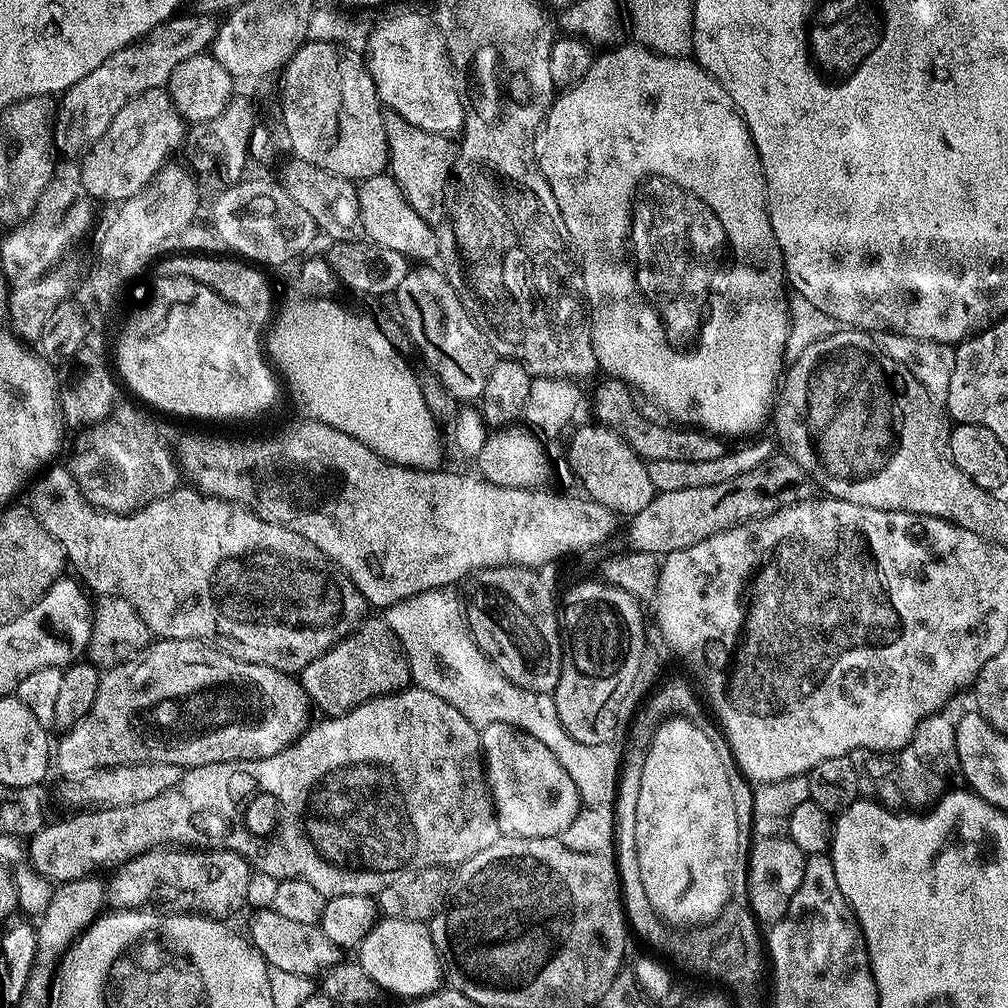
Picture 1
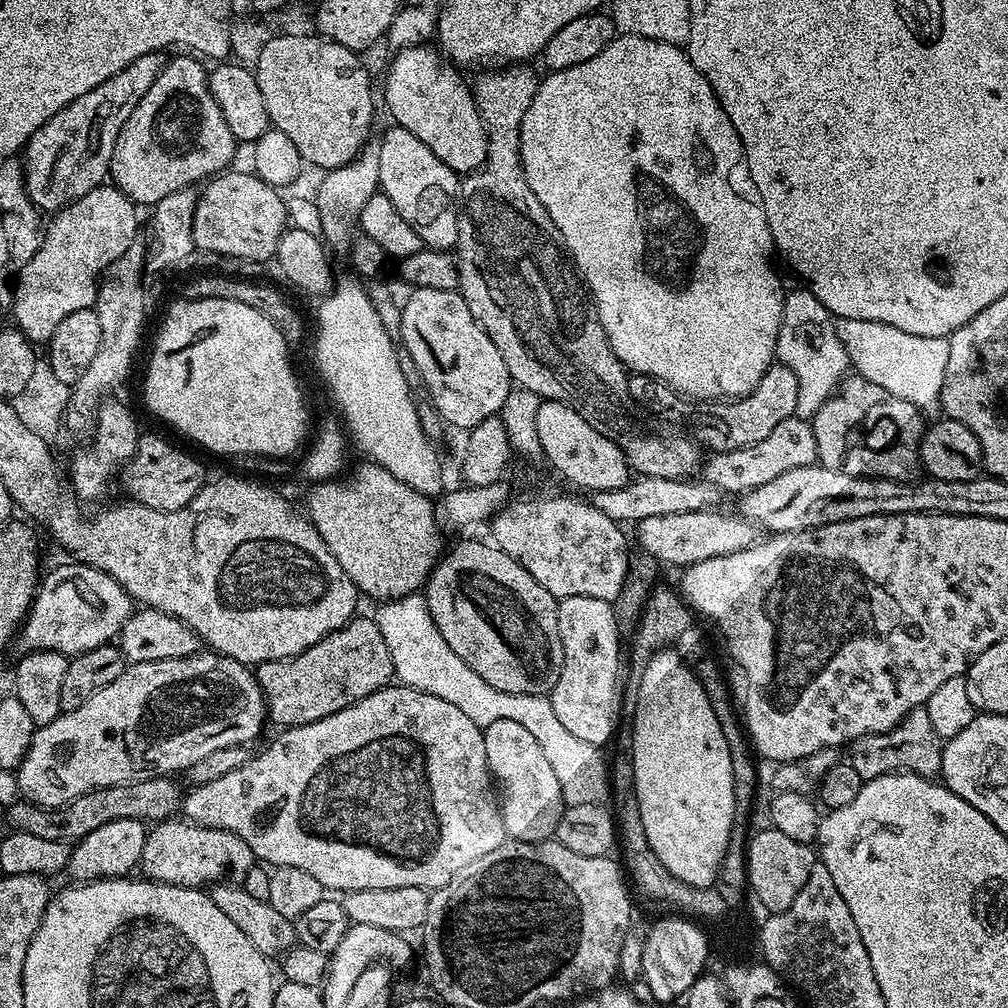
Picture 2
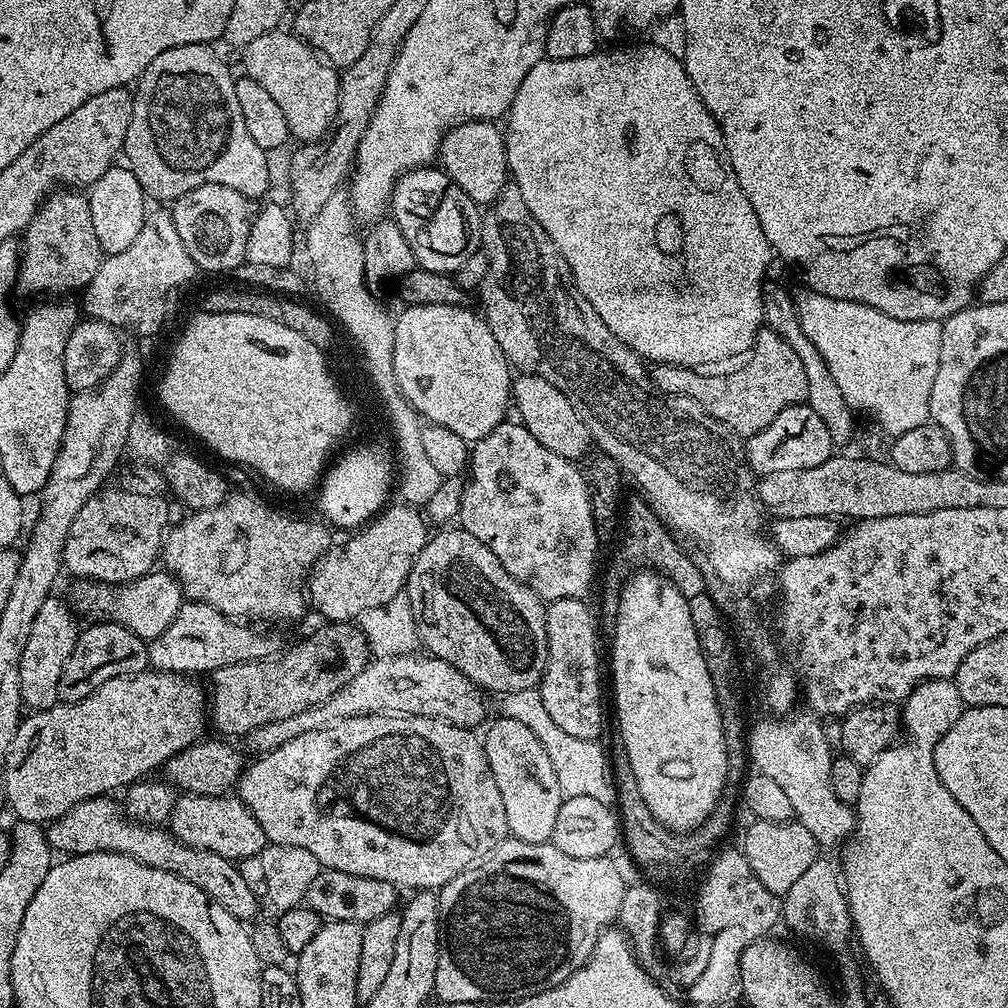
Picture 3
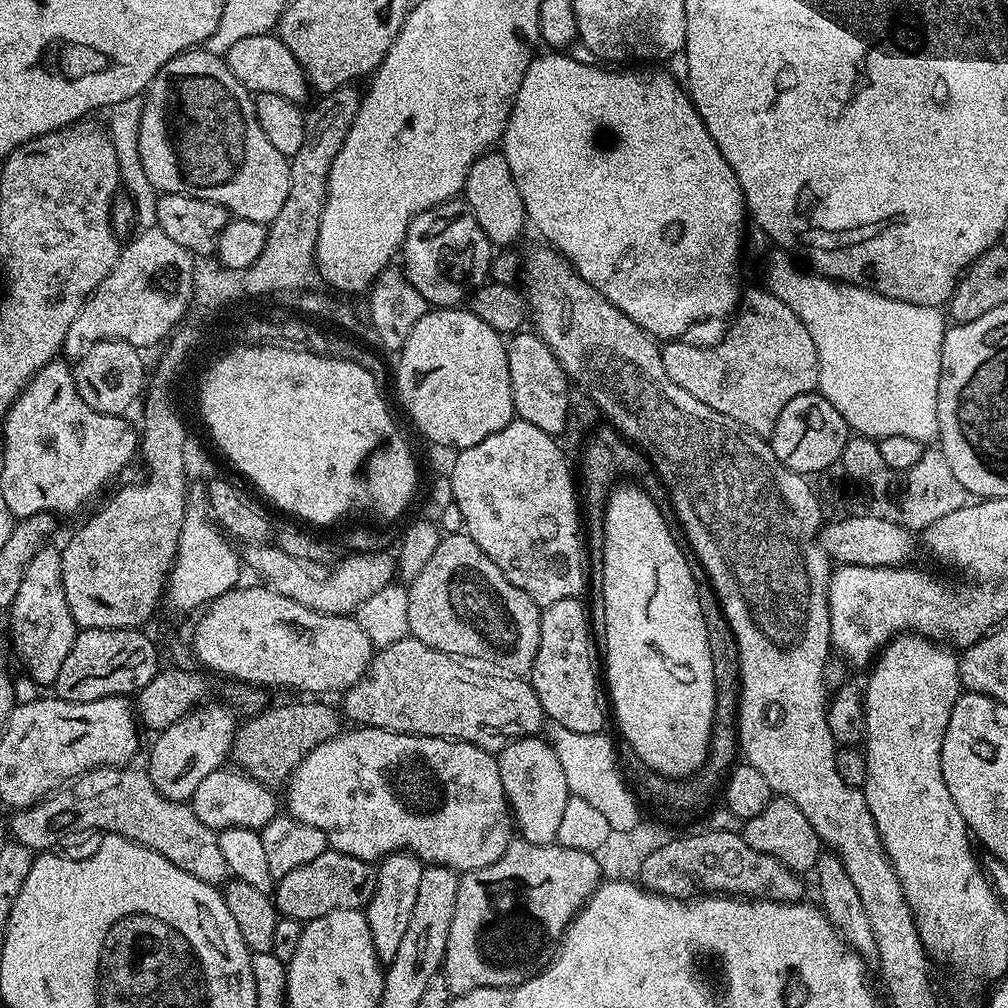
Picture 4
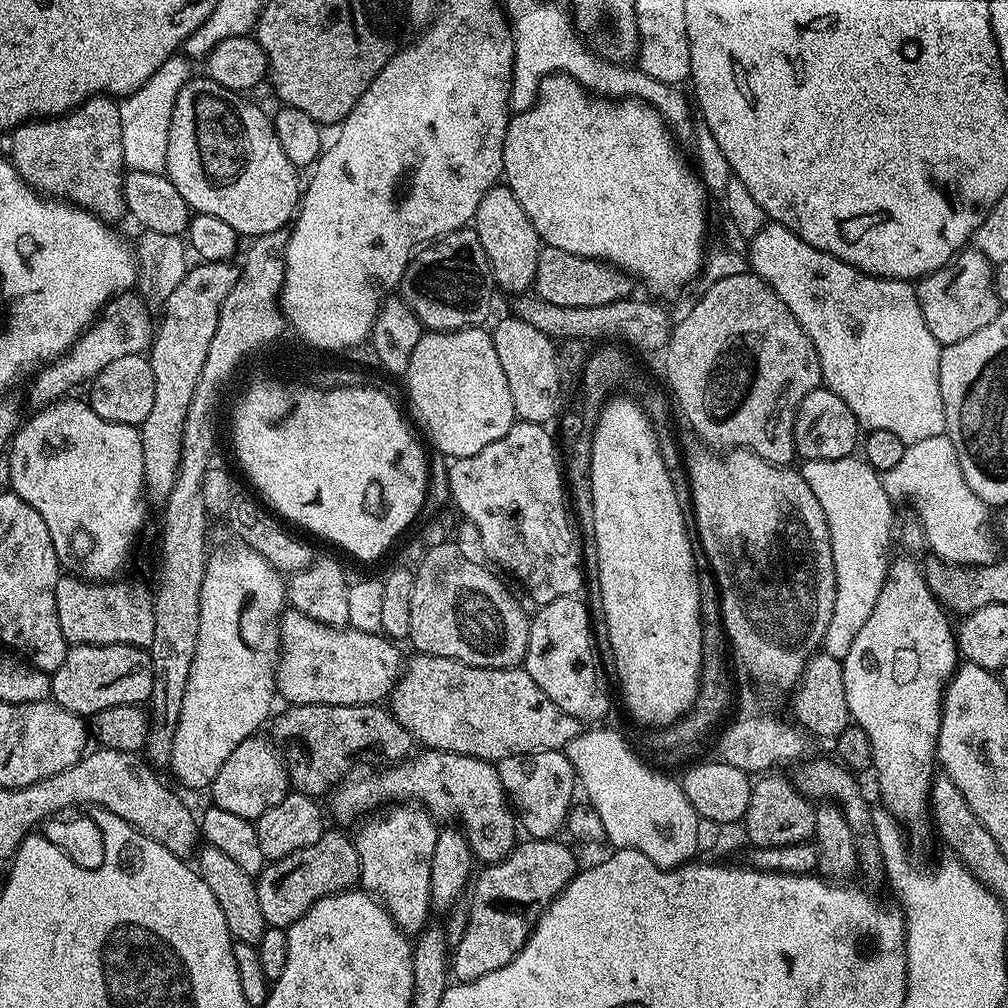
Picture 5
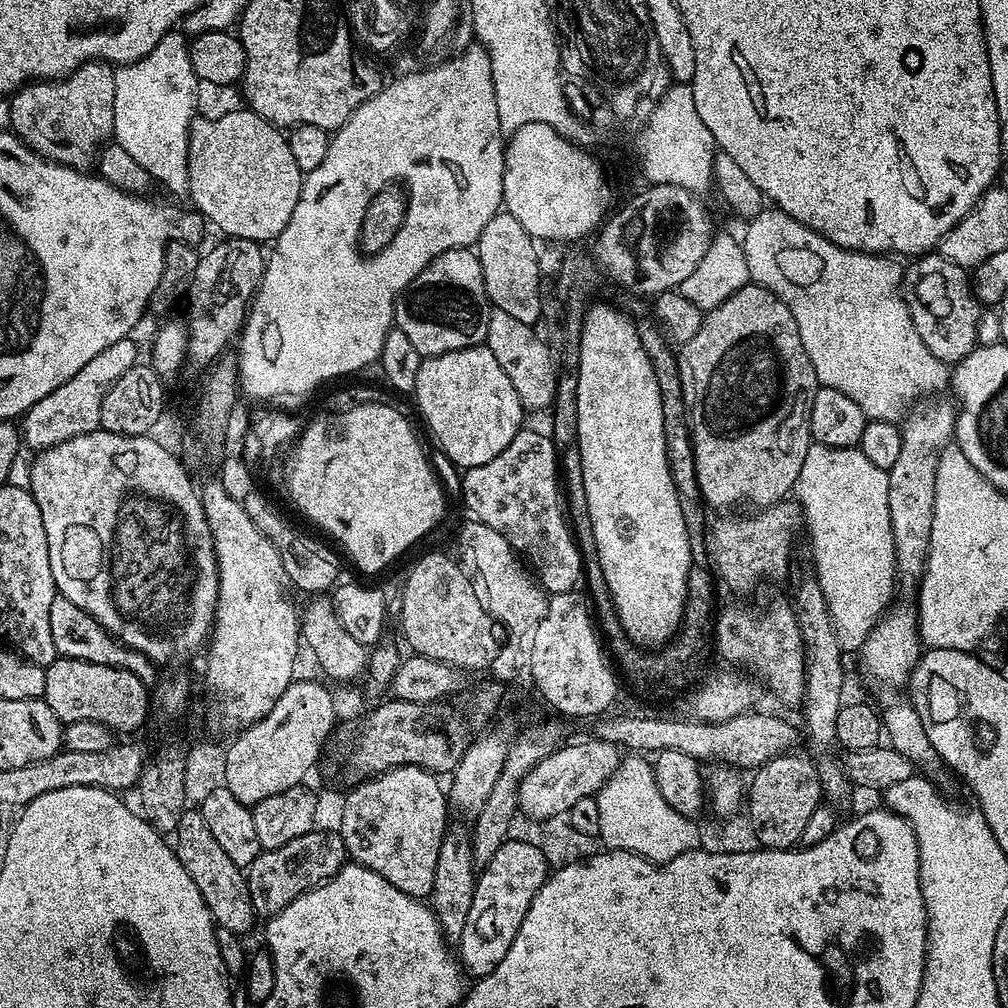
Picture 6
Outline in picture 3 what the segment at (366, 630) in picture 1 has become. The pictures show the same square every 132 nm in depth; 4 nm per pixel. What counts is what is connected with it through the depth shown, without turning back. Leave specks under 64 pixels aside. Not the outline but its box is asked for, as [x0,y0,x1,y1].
[210,623,370,738]

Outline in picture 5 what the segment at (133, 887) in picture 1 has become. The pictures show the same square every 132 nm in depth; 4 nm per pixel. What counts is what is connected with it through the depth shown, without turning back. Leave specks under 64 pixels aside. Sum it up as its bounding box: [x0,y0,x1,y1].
[210,734,290,822]

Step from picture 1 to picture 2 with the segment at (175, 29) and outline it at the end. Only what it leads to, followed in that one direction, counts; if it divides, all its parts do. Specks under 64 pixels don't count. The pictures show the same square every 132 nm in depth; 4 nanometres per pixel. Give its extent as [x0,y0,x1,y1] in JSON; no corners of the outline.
[22,51,165,214]

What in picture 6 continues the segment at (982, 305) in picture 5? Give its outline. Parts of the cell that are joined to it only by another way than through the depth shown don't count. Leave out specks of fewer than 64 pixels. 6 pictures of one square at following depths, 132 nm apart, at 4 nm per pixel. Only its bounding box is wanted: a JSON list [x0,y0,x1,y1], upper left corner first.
[902,254,982,366]

